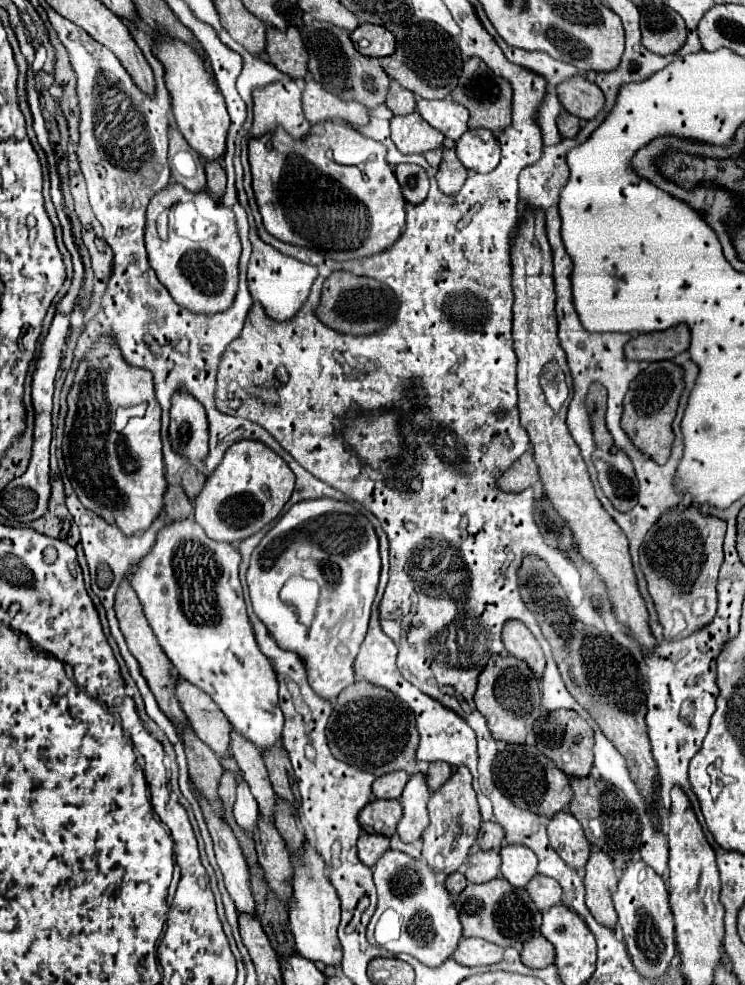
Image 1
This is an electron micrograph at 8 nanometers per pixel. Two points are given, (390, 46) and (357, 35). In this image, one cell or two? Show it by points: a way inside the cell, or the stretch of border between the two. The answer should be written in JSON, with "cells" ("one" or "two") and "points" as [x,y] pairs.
{"cells":"one","points":[[386,42],[375,37]]}

